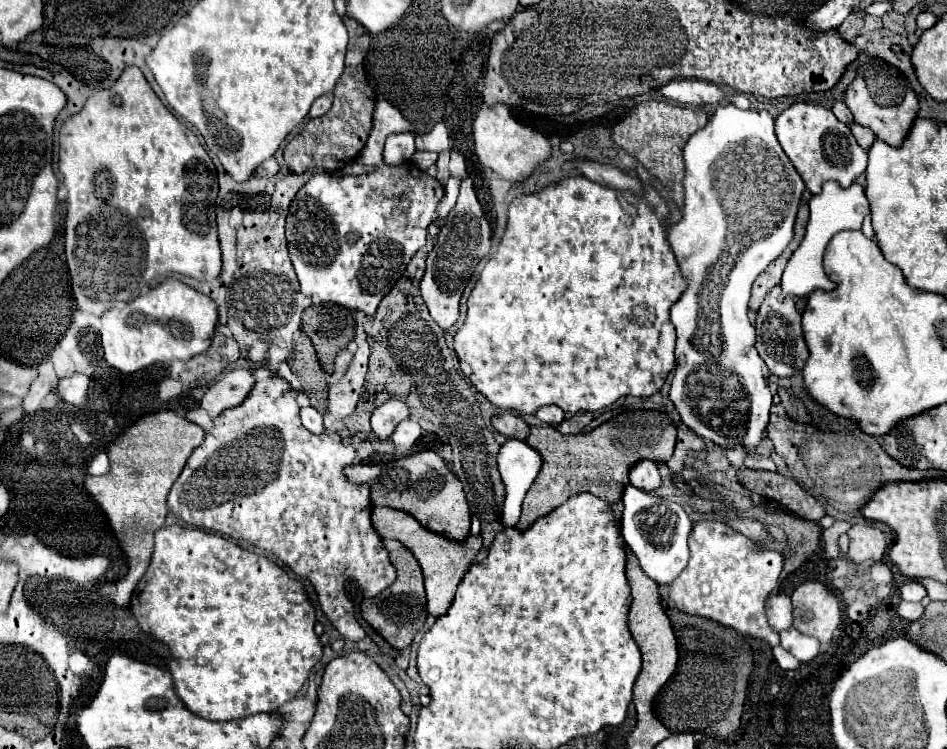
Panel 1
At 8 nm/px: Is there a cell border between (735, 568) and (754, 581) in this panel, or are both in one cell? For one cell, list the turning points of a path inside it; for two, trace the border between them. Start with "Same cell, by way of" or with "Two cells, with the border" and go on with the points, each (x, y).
Same cell, by way of (744, 576)

